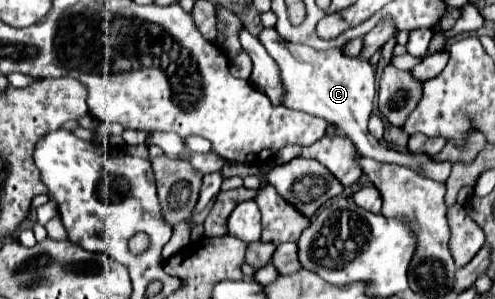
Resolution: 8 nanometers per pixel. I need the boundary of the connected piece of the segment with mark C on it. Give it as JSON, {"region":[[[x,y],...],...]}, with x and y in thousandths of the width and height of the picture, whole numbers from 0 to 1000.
{"region":[[[529,97],[521,117],[525,144],[537,157],[545,191],[562,211],[566,244],[570,244],[570,278],[578,291],[578,324],[574,351],[590,365],[606,365],[630,385],[642,385],[659,398],[663,411],[675,411],[695,458],[703,458],[727,518],[752,525],[772,545],[804,545],[836,579],[893,605],[909,592],[913,572],[913,538],[881,538],[861,512],[832,512],[832,505],[796,505],[768,478],[760,458],[747,452],[739,431],[739,398],[747,398],[752,378],[752,338],[760,311],[760,278],[756,278],[756,231],[743,197],[735,191],[703,191],[691,177],[691,157],[683,164],[663,164],[663,171],[638,171],[614,144],[590,144],[578,137],[562,117],[558,97]]]}

